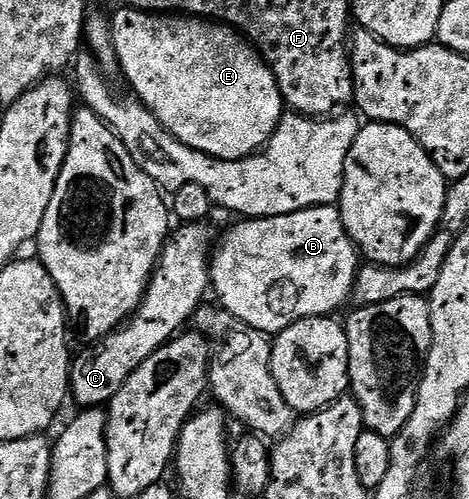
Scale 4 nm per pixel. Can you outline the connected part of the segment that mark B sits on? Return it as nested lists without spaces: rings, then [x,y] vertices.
[[[330,205],[327,207],[308,207],[302,211],[295,213],[287,213],[286,215],[276,215],[275,217],[267,217],[266,219],[245,219],[237,221],[237,224],[226,233],[225,236],[220,236],[219,242],[216,244],[215,250],[211,255],[211,291],[214,295],[217,294],[220,306],[224,310],[231,312],[234,317],[244,323],[246,327],[255,329],[256,331],[264,331],[266,336],[276,336],[278,331],[287,329],[295,321],[300,319],[316,319],[318,317],[329,317],[340,309],[344,303],[350,302],[353,286],[357,280],[357,272],[359,270],[359,252],[355,244],[350,241],[347,229],[341,220],[341,212],[336,206]]]

